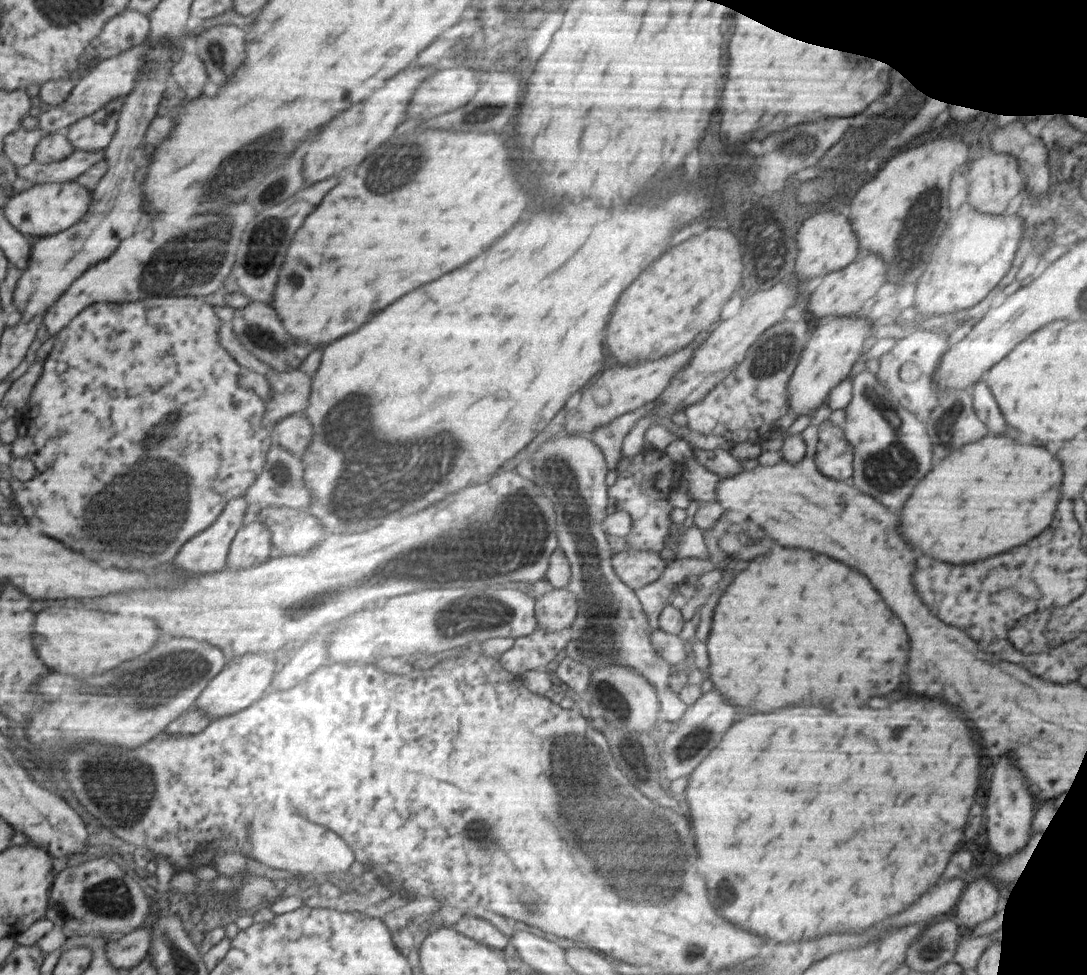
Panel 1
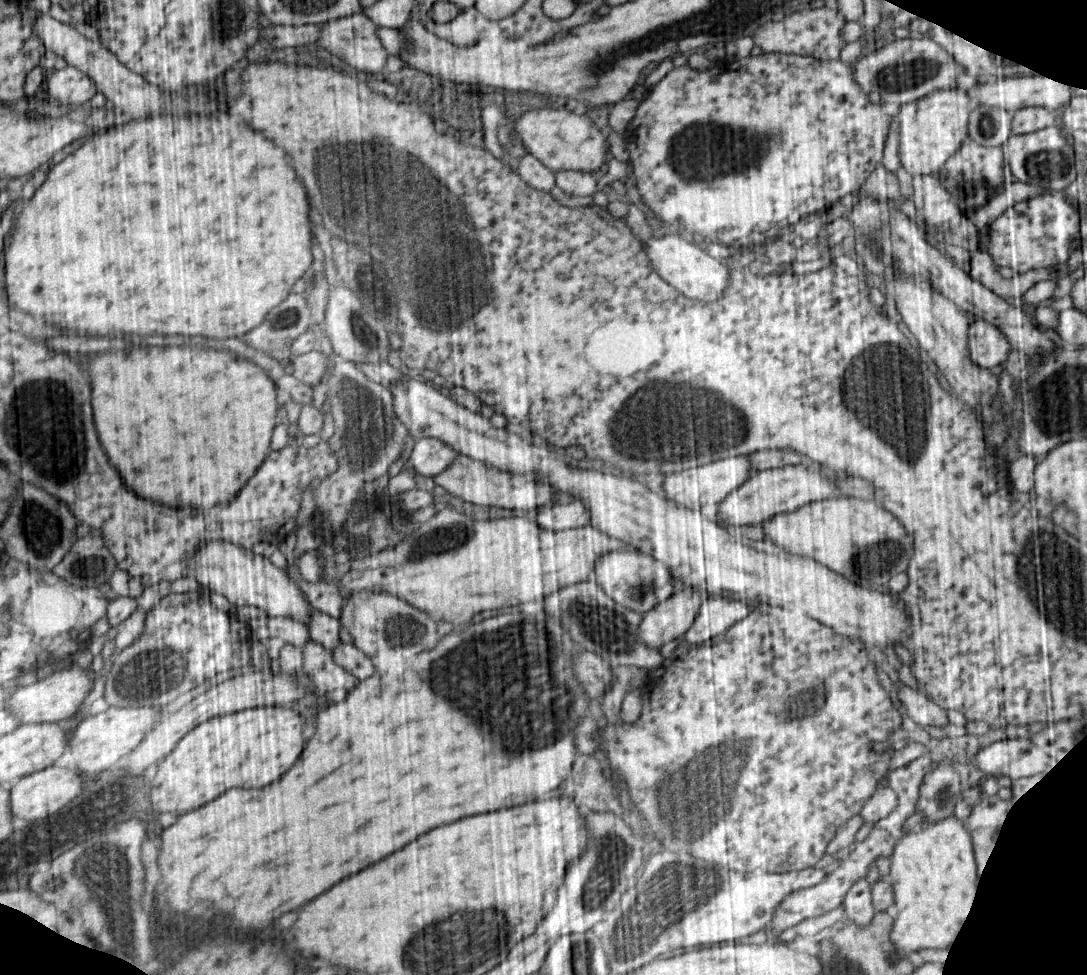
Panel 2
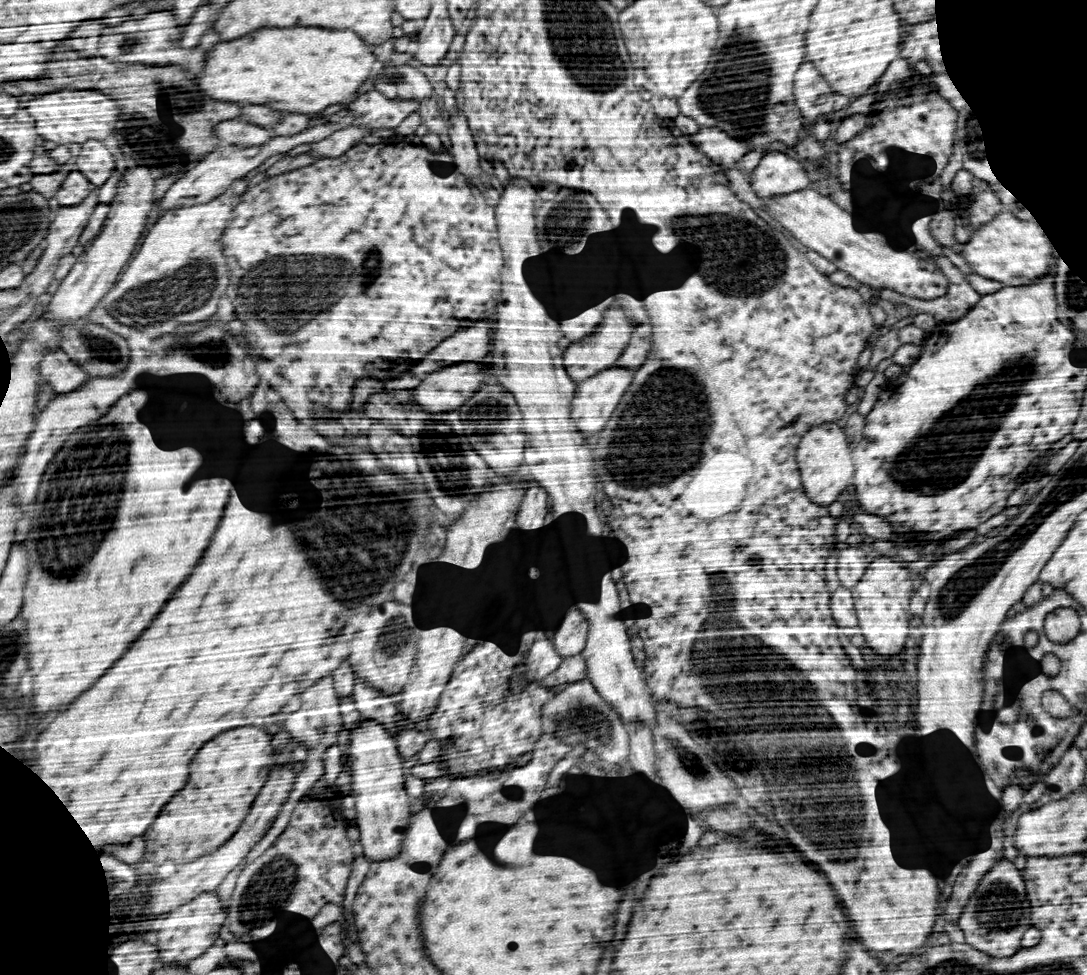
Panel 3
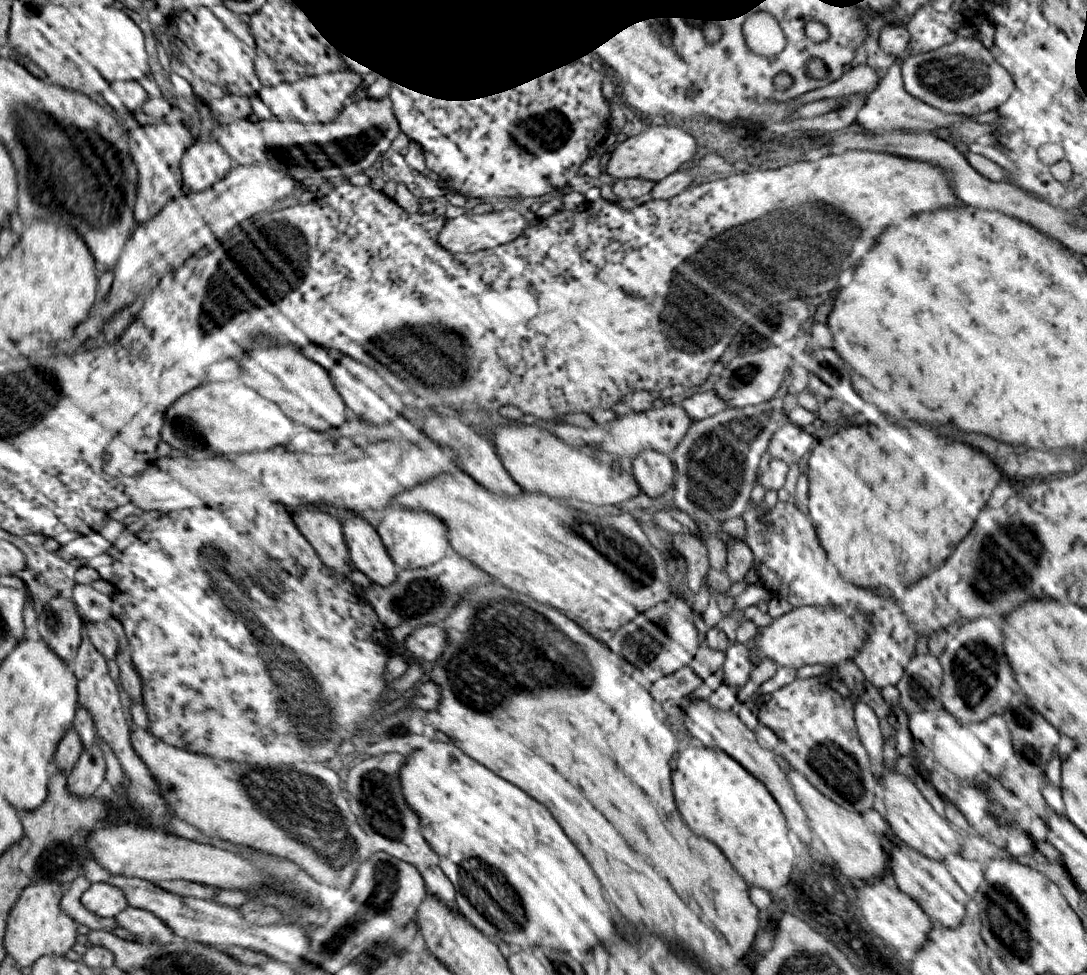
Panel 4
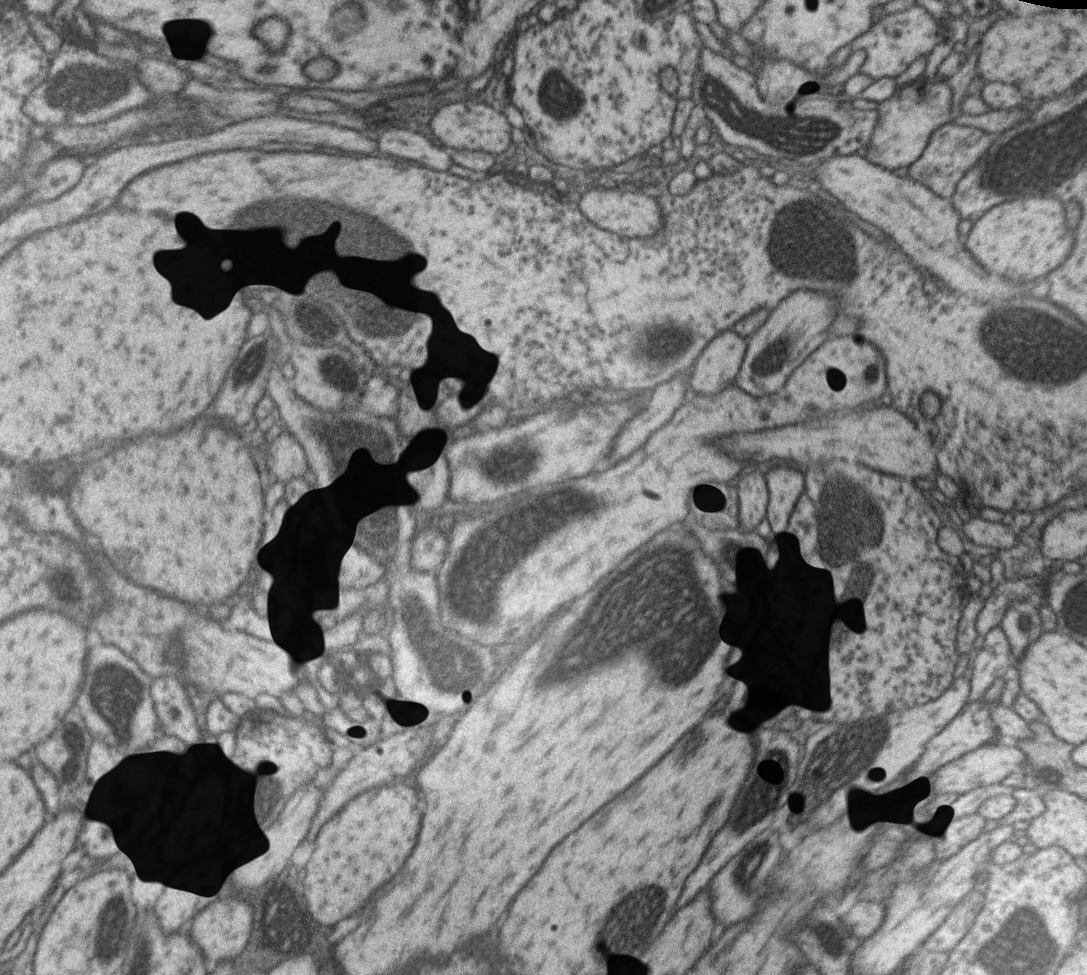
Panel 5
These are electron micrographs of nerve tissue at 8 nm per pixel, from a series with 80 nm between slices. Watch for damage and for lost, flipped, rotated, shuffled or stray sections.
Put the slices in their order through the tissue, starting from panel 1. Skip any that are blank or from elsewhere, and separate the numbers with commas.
1, 5, 4, 2, 3

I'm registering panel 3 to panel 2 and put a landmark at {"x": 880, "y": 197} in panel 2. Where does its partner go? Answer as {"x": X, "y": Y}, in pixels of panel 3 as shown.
{"x": 951, "y": 292}

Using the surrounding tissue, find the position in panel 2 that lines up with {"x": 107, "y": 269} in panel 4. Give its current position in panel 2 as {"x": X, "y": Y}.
{"x": 1032, "y": 448}

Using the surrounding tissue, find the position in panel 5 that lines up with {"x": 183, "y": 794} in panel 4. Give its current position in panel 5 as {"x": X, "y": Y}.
{"x": 921, "y": 738}

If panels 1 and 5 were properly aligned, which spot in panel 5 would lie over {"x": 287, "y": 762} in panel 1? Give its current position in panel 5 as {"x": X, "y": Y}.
{"x": 662, "y": 291}

